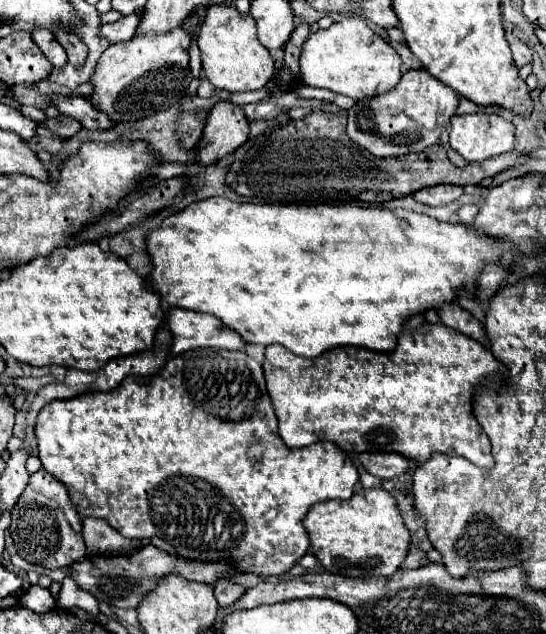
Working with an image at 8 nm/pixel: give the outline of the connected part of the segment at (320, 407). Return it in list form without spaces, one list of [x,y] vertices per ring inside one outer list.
[[[425,324],[417,332],[403,330],[399,334],[399,342],[397,342],[397,348],[393,352],[373,352],[373,350],[365,350],[365,348],[345,348],[345,346],[341,346],[341,348],[333,348],[333,350],[317,356],[315,360],[297,356],[297,354],[289,352],[287,348],[281,348],[279,344],[273,344],[273,346],[267,346],[263,368],[265,368],[269,396],[273,400],[275,414],[277,414],[277,420],[279,420],[279,436],[289,446],[309,446],[309,444],[319,442],[319,440],[329,440],[329,442],[335,442],[345,452],[357,452],[357,454],[359,452],[397,452],[397,454],[401,454],[401,456],[405,456],[405,458],[409,458],[417,464],[423,464],[425,460],[429,460],[429,456],[433,452],[441,452],[441,454],[463,456],[479,468],[489,470],[489,468],[495,466],[495,458],[491,454],[491,444],[487,442],[487,436],[485,436],[483,428],[477,424],[477,420],[473,416],[473,396],[475,396],[479,384],[485,378],[489,378],[495,372],[501,372],[503,364],[489,352],[489,348],[481,346],[473,338],[467,338],[459,330],[453,330],[453,328],[447,328],[447,326],[441,326],[441,324],[431,324],[431,326]]]

